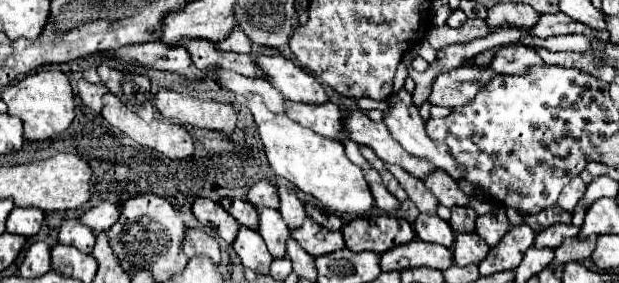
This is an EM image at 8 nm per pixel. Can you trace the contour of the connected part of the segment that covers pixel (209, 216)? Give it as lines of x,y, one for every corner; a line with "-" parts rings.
195,199
193,215
205,227
215,229
215,233
221,239
225,239
229,245
235,241
237,231
239,231
239,223
219,203
213,203
211,199

